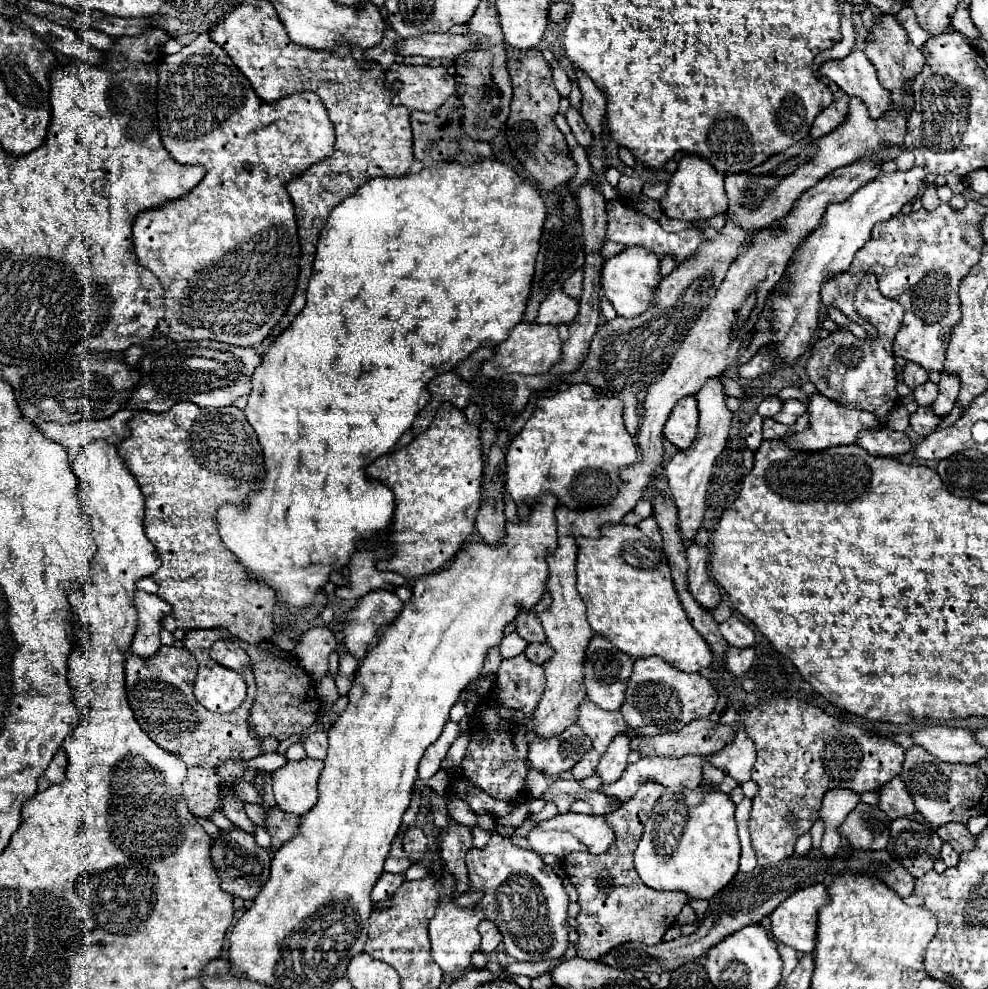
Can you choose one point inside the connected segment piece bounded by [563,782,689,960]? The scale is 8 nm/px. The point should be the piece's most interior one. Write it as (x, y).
(615, 907)

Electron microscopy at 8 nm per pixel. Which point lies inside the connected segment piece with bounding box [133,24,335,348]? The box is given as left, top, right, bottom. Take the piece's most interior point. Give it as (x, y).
(226, 256)

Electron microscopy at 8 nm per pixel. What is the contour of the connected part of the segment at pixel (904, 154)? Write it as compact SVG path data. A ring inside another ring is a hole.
M902 150L899 157L896 160L896 164L899 170L907 171L913 167L915 163L914 154L909 150Z

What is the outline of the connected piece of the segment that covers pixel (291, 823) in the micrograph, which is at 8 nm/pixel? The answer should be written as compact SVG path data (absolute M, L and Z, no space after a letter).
M277 806L267 810L267 832L271 836L271 844L273 850L281 848L283 842L287 842L289 838L293 838L293 834L297 834L297 818L293 814L281 812Z

